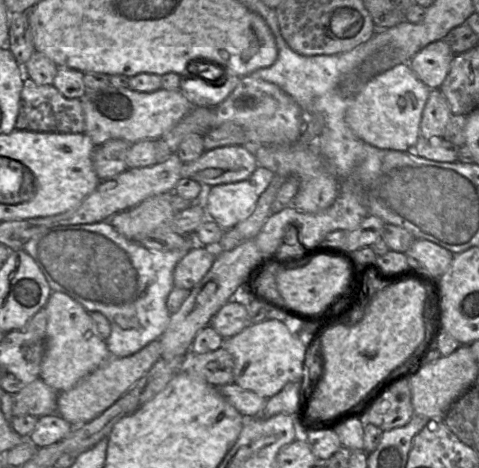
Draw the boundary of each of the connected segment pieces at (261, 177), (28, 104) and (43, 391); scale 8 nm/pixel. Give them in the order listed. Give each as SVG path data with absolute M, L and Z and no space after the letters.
M258 166L246 180L203 186L201 194L193 202L202 205L207 217L223 230L228 230L253 213L259 197L268 188L274 176L271 170Z
M25 78L15 128L32 132L83 133L85 124L81 101L65 98L53 85L38 85Z
M39 377L13 394L13 416L43 417L57 413L58 393Z

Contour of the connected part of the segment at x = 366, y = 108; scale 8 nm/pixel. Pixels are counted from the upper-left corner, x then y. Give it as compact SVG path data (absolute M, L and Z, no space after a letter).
M401 63L373 77L362 87L349 102L345 121L361 140L372 146L413 152L420 137L420 122L430 90L409 63Z

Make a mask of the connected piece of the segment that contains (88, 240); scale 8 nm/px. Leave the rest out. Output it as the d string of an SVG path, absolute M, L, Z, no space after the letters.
M100 221L91 224L77 224L69 226L56 226L52 228L45 229L38 234L34 235L24 246L23 250L29 254L42 273L44 274L50 288L52 291L63 292L73 298L75 301L80 303L86 311L88 312L100 312L109 321L111 326L111 332L109 337L105 340L107 348L112 357L128 357L132 354L138 352L143 347L145 347L151 341L158 339L161 334L165 331L169 319L170 313L166 306L166 300L169 293L173 290L173 272L177 263L192 249L192 241L186 238L184 246L181 249L172 251L157 251L150 250L140 245L139 243L129 240L123 235L121 235L110 223L109 221Z

